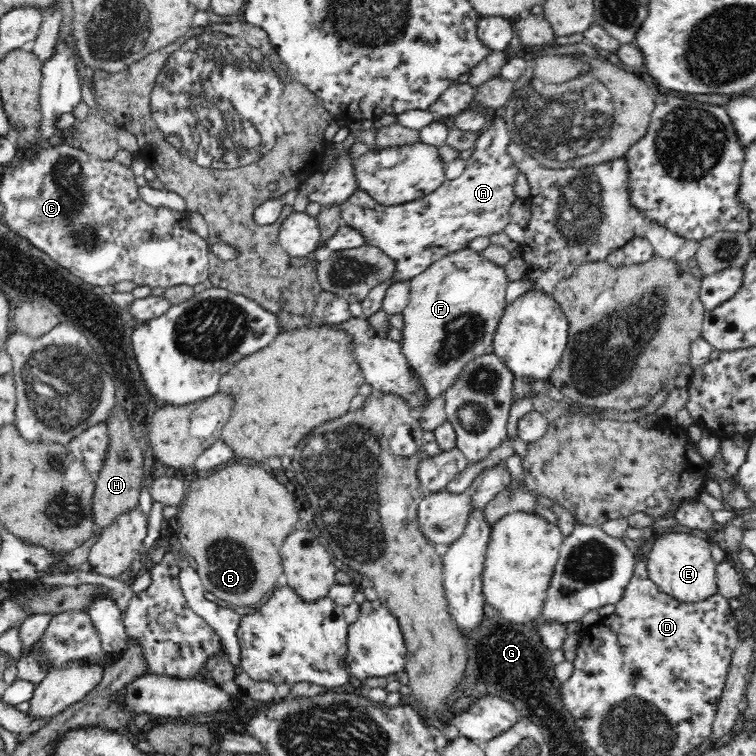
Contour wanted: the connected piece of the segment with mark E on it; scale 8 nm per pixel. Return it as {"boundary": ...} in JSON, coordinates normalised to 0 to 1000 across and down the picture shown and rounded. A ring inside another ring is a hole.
{"boundary":[[[876,705],[862,710],[862,728],[856,734],[854,751],[860,766],[865,769],[874,782],[886,790],[892,790],[897,796],[918,799],[942,791],[950,783],[950,769],[947,765],[947,743],[942,739],[939,720],[934,714],[927,714],[921,709],[901,705]]]}

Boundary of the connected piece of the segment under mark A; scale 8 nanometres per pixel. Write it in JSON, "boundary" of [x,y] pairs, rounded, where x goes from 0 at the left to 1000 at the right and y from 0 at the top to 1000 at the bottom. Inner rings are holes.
{"boundary":[[[659,151],[647,165],[643,164],[643,172],[631,180],[622,209],[614,213],[610,233],[587,239],[585,246],[570,257],[532,271],[507,272],[474,249],[467,259],[451,271],[451,287],[456,296],[479,306],[484,323],[500,325],[524,345],[521,370],[495,378],[484,394],[476,398],[485,419],[504,406],[509,384],[521,373],[538,374],[571,347],[577,347],[578,341],[619,327],[616,320],[630,312],[664,307],[669,296],[677,294],[675,274],[689,263],[680,255],[687,228],[672,206],[671,193],[675,187],[669,160]]]}

